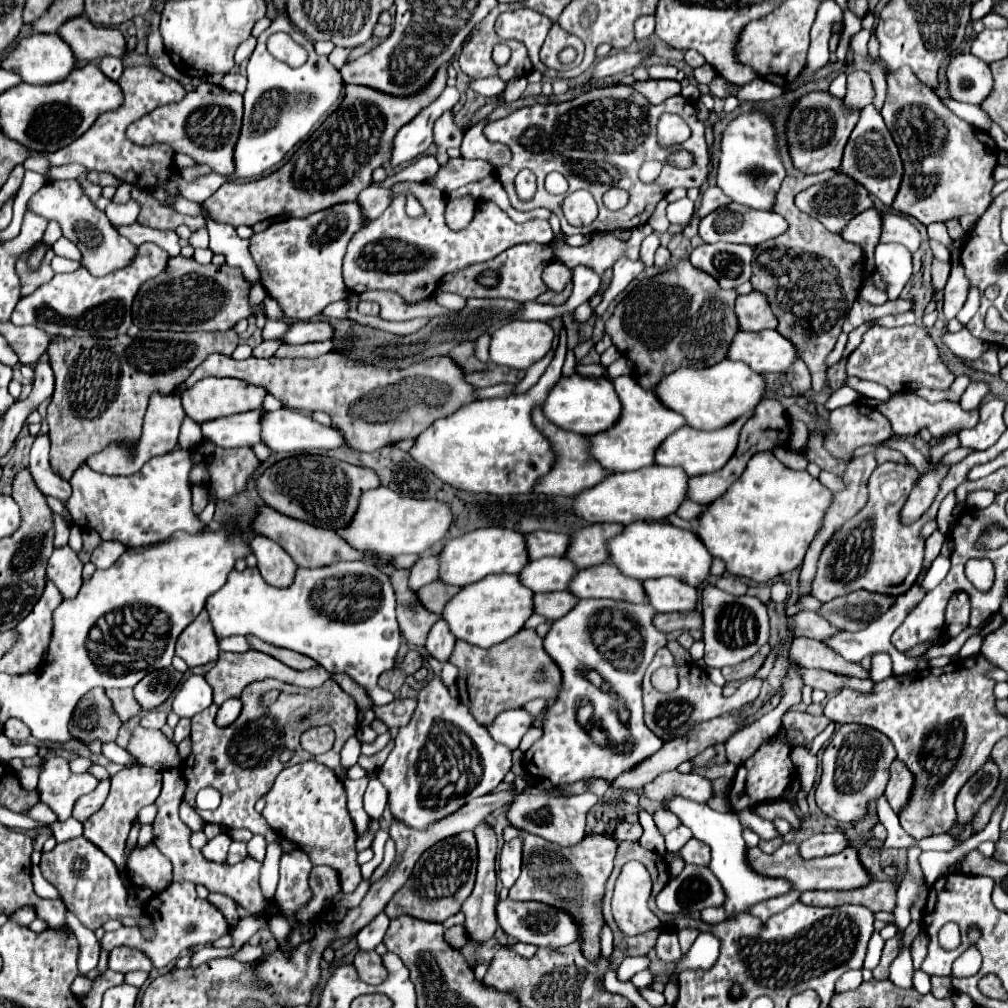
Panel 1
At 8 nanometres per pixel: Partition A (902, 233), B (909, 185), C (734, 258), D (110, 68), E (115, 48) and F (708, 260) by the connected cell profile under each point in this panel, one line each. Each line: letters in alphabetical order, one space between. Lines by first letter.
A
B
C F
D
E

